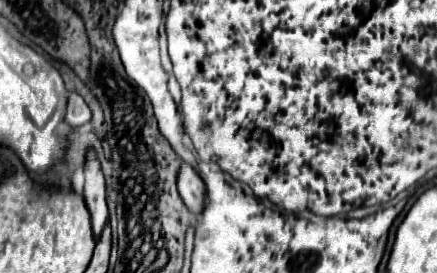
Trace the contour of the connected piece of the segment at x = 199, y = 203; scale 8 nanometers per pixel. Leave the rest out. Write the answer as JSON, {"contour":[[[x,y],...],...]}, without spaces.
{"contour":[[[182,162],[180,170],[176,174],[176,184],[178,184],[178,192],[184,200],[184,204],[190,210],[194,210],[196,214],[200,214],[202,206],[204,206],[204,182],[198,176],[198,172],[190,164]]]}

